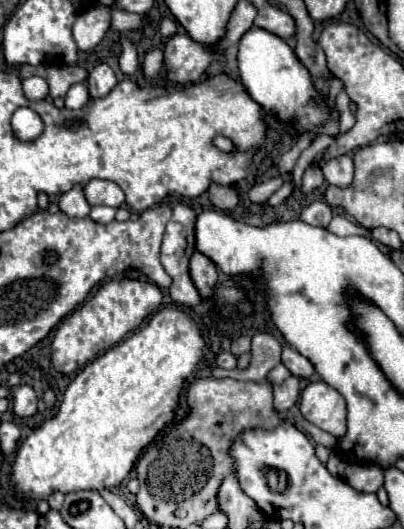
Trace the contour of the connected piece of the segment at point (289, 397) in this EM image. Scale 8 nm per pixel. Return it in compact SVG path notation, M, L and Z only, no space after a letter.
M289 376L283 384L277 384L277 386L273 388L273 392L275 392L273 410L275 410L275 412L285 412L285 410L289 410L289 408L297 402L299 392L301 392L301 388L299 388L299 378Z

